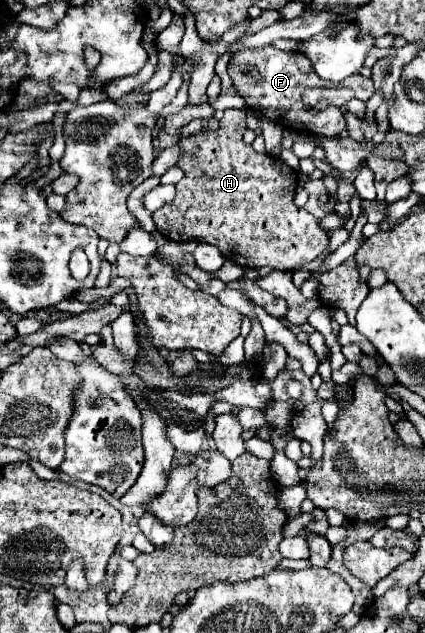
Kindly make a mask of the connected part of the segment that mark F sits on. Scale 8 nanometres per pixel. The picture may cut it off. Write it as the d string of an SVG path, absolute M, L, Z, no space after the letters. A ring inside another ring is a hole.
M274 46L258 52L240 52L232 56L228 74L234 82L236 92L244 98L246 106L272 122L280 122L282 128L314 136L338 136L346 128L344 112L340 108L328 108L316 114L304 108L302 92L306 88L312 88L314 84L322 86L322 78L318 78L310 60L306 60L306 56L302 56L300 52L284 52ZM250 70L256 70L260 78L252 78Z

